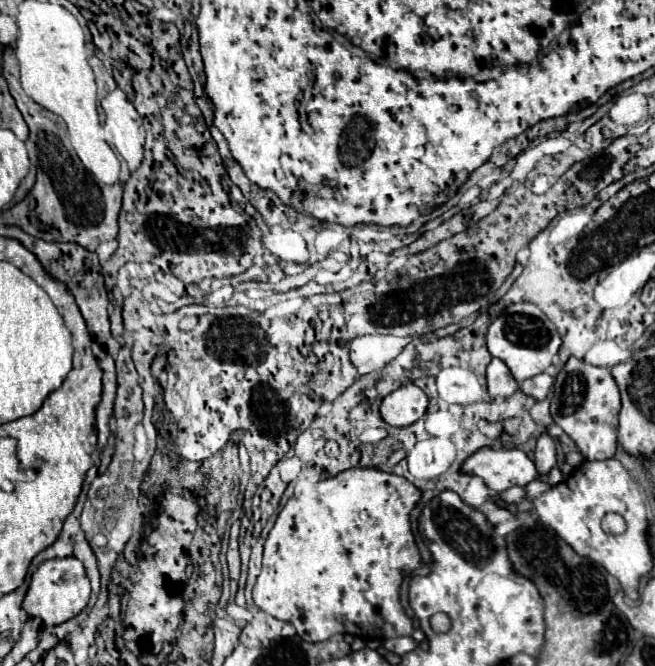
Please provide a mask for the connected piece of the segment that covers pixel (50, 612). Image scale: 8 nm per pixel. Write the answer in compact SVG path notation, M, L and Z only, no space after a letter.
M56 557L40 563L34 571L28 593L24 597L24 611L32 617L40 617L44 625L60 625L78 615L90 599L90 579L86 577L84 565L76 557Z

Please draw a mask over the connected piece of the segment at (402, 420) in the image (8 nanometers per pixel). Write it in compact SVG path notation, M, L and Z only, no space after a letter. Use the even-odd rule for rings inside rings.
M406 381L398 391L382 399L380 413L382 419L392 427L408 427L416 423L428 409L428 395L416 387L412 381Z

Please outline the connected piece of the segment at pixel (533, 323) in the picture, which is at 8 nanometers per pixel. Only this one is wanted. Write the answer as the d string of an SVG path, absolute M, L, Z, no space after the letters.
M514 303L506 307L504 313L488 327L486 343L490 355L502 359L510 367L516 381L524 381L544 373L552 365L562 341L552 321L534 303Z

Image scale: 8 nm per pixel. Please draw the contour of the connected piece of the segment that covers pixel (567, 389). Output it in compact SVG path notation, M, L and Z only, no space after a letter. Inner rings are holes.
M570 357L554 381L550 413L554 423L564 429L564 433L578 445L580 453L588 461L614 457L618 411L620 411L620 393L616 381L610 375L610 369L594 367L576 357Z

